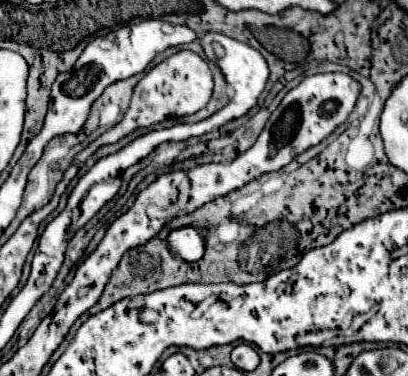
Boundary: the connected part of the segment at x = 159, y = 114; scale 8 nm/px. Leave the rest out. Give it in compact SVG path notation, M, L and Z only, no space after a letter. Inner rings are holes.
M179 51L179 53L171 55L171 57L167 57L165 61L157 63L151 71L147 71L145 77L135 85L133 97L131 97L131 105L129 105L125 117L113 129L109 129L107 133L97 137L93 143L89 143L75 157L75 163L77 165L85 163L99 147L109 145L109 143L117 143L119 139L123 139L125 135L133 133L139 127L157 125L157 123L165 121L169 115L185 117L185 115L197 113L199 109L203 109L209 103L211 91L213 91L213 77L211 77L209 65L199 55L195 55L191 51Z

